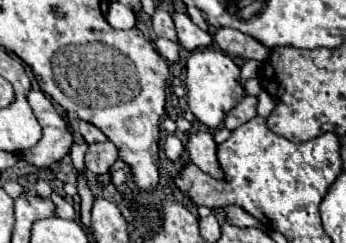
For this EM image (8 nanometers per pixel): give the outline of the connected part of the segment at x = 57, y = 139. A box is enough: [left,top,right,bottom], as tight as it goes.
[20,91,72,167]

